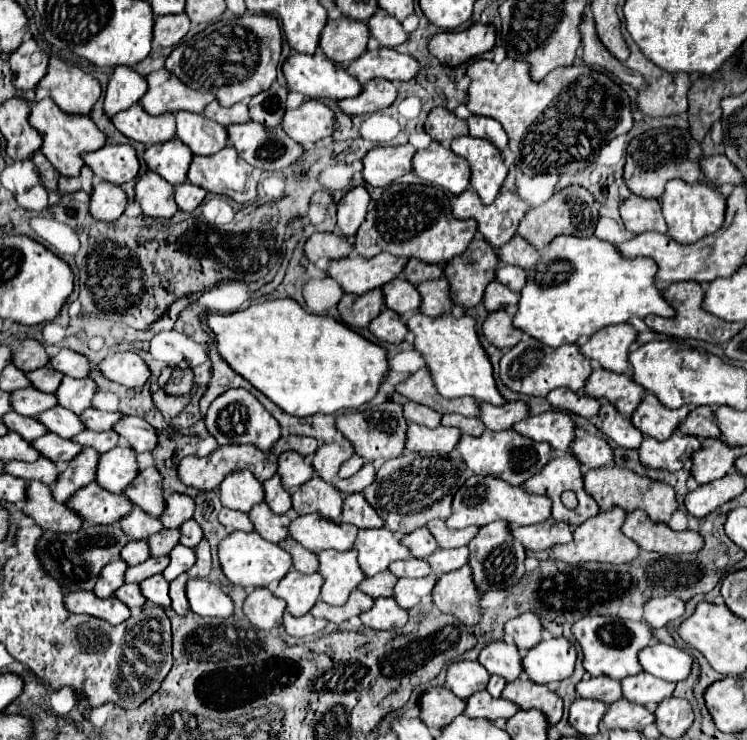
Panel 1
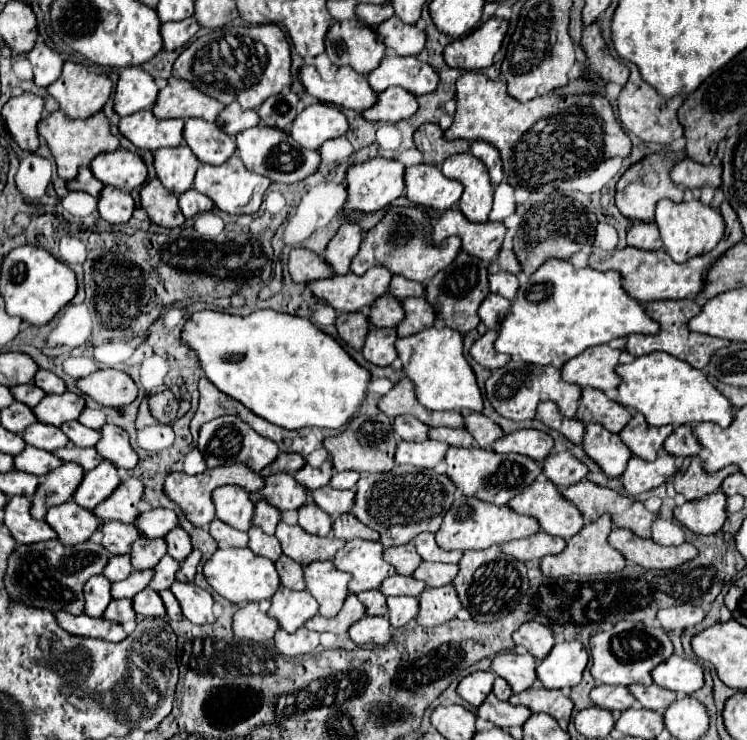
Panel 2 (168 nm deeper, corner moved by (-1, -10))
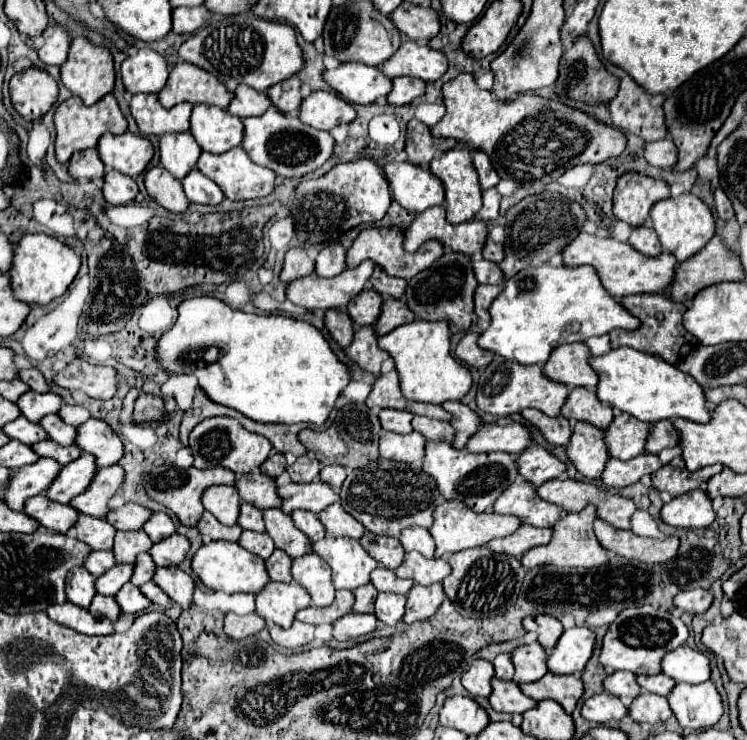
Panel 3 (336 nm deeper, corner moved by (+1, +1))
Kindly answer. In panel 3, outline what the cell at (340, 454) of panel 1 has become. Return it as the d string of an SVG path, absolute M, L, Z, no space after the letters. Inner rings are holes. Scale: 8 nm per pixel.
M299 456L295 464L287 466L287 474L291 476L291 482L297 484L313 482L319 476L319 460L313 456Z

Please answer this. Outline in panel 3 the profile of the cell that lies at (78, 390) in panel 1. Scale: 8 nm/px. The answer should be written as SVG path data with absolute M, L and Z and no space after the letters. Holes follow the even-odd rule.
M25 392L17 402L17 408L21 416L25 416L31 422L39 422L43 416L53 414L61 408L61 398L53 392L47 394L37 394L37 392Z

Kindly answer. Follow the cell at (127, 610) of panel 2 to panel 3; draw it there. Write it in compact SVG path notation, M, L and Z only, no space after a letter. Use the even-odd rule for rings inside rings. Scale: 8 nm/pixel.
M95 594L91 606L89 606L89 612L95 616L95 618L109 618L111 622L115 622L119 618L119 606L115 604L115 598L111 596L99 596Z

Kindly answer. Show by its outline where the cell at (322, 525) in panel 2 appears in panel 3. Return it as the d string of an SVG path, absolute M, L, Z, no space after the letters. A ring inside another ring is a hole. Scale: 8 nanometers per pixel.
M297 510L291 514L293 518L293 524L311 540L311 542L317 542L325 536L325 528L323 524L319 522L319 518L313 514L313 512L305 512L305 510Z

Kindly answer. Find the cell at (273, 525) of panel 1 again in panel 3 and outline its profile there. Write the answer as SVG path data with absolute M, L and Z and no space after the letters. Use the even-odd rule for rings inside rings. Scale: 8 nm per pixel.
M243 530L243 534L241 534L241 538L239 538L237 544L243 546L245 550L249 550L251 554L257 554L263 560L267 560L273 554L273 550L275 550L273 542L269 540L269 536L265 532L259 534L259 532L247 532L247 530Z

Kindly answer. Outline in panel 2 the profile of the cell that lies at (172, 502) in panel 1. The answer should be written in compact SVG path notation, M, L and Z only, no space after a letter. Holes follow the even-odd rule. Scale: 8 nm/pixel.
M153 509L147 513L141 513L141 519L137 519L135 523L137 527L141 527L141 531L145 531L145 537L163 537L167 535L171 529L175 529L179 525L177 513L171 509Z

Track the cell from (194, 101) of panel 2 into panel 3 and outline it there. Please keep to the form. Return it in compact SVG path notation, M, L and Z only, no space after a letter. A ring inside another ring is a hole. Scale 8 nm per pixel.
M189 62L175 64L165 88L157 96L165 108L171 108L179 102L205 103L227 108L233 100L233 92L229 92L219 80L215 80L213 74L203 72L203 68L195 68L195 64Z

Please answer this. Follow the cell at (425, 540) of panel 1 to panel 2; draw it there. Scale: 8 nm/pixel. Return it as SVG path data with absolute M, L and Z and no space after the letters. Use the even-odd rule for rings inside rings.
M415 543L385 549L385 559L389 563L393 563L397 573L401 573L401 575L413 575L413 571L423 563L421 555L417 555Z

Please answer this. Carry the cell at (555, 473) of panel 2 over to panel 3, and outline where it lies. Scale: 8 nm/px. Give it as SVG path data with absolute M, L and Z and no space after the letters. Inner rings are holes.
M529 444L517 456L515 464L517 464L517 472L535 488L539 488L547 480L559 478L559 474L565 472L565 464L537 444Z

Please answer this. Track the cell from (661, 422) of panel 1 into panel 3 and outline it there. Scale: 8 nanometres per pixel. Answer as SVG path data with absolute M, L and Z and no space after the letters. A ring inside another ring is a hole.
M615 416L605 430L605 446L609 458L631 460L643 452L643 440L647 438L651 424L639 424L631 416Z

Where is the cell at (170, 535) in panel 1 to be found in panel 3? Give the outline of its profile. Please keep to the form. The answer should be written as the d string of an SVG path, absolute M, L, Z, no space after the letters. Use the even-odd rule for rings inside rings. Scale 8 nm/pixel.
M143 530L115 534L113 554L117 564L133 564L135 556L139 556L139 552L147 552L147 548L151 548L151 540L147 540L147 534Z

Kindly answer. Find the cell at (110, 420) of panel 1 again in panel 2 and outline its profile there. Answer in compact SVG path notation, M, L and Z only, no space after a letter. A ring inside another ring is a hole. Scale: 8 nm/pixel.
M79 421L63 423L61 429L65 431L65 435L69 435L71 443L77 447L95 447L95 443L101 439L101 431L89 429L89 427L81 425Z

